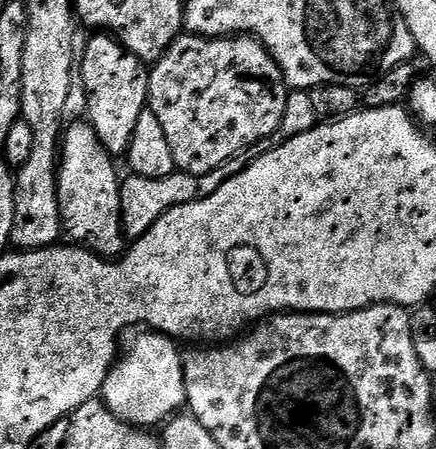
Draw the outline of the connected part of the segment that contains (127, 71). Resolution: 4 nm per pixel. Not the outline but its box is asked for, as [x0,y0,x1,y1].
[80,32,150,156]

